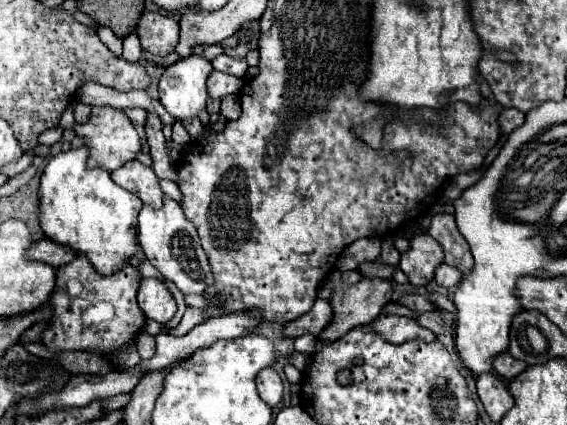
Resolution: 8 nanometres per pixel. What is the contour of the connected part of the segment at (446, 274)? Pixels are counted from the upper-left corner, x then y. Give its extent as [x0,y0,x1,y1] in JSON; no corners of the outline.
[435,264,461,288]

